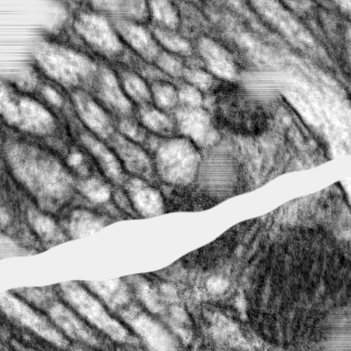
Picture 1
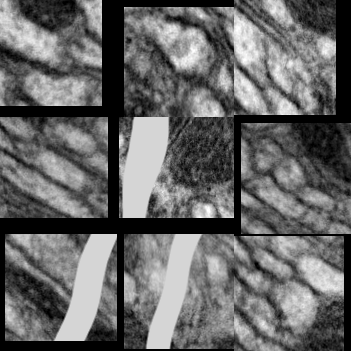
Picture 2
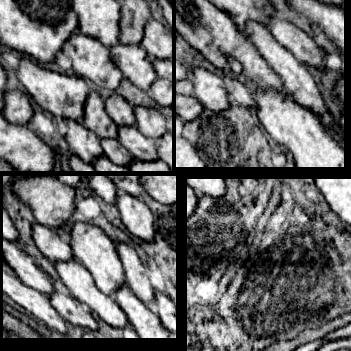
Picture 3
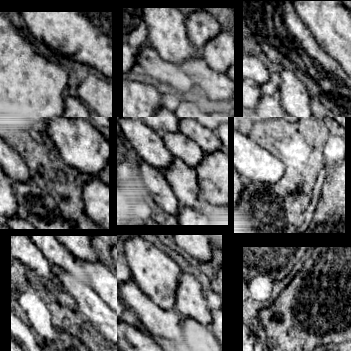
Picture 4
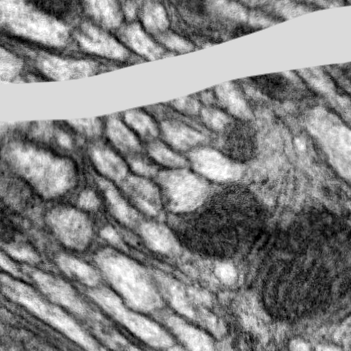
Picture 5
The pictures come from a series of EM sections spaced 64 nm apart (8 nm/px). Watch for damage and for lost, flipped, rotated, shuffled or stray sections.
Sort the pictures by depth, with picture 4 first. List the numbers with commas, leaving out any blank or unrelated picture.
4, 2, 5, 3, 1

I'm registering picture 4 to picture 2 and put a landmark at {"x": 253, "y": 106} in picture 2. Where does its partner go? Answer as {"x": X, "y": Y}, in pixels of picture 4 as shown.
{"x": 157, "y": 326}

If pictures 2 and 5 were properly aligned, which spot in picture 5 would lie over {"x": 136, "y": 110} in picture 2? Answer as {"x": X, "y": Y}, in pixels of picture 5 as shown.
{"x": 7, "y": 235}

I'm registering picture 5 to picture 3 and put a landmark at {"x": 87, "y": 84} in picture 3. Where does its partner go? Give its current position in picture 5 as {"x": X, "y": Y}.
{"x": 93, "y": 59}

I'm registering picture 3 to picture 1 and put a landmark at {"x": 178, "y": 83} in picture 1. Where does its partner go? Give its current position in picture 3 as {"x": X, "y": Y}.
{"x": 161, "y": 108}

